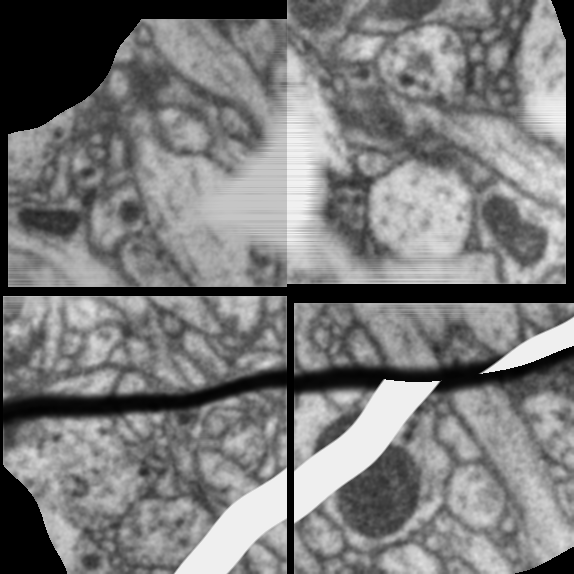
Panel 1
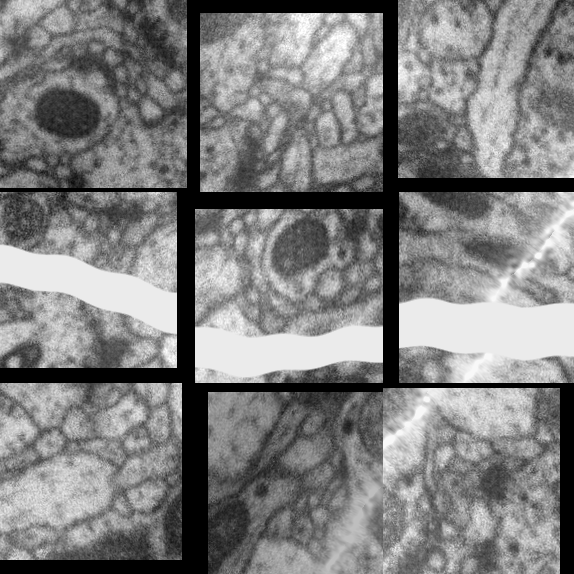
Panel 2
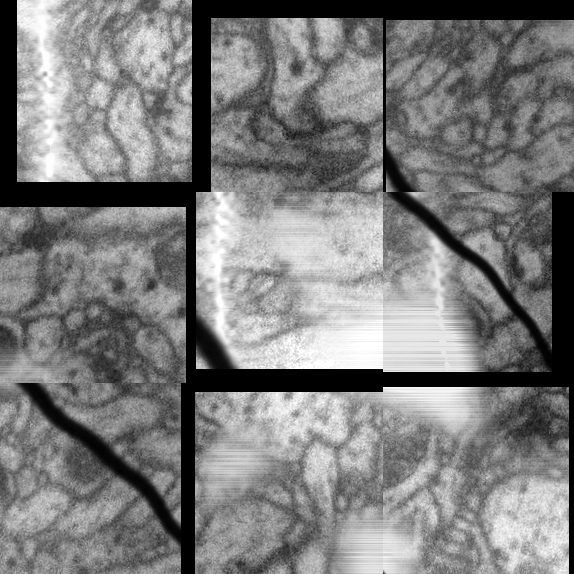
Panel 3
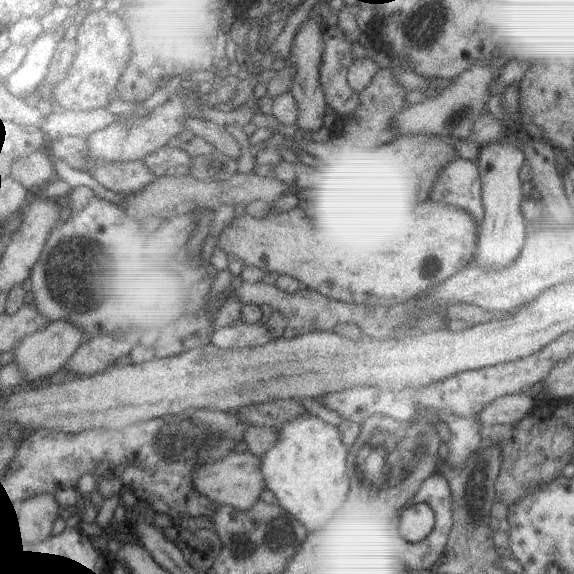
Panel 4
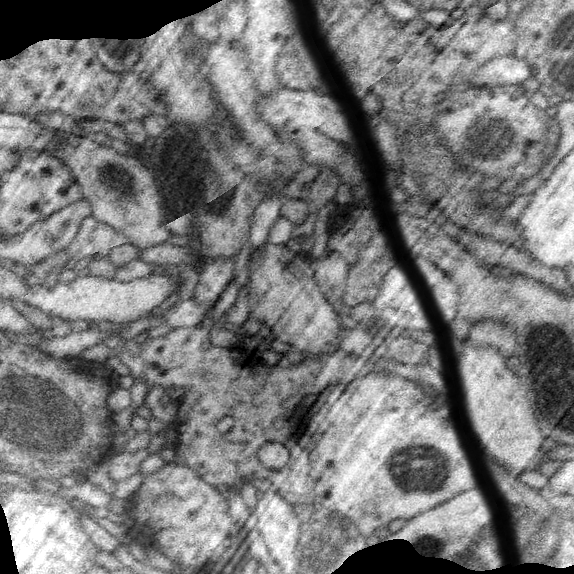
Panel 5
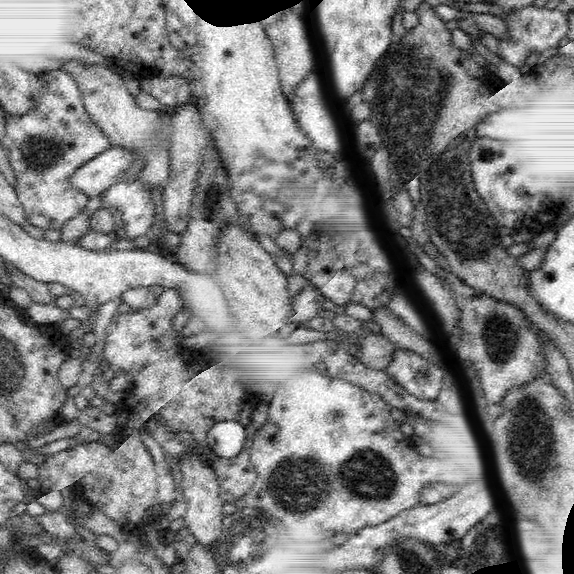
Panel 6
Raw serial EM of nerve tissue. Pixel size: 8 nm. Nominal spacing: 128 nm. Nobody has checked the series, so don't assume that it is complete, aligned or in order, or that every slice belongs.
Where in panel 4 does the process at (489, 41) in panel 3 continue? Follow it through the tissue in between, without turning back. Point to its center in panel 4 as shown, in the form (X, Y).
(103, 45)

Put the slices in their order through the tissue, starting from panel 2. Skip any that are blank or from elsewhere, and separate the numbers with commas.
2, 5, 6, 1, 4, 3

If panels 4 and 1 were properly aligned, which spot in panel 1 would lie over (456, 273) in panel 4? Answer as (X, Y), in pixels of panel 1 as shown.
(202, 161)

